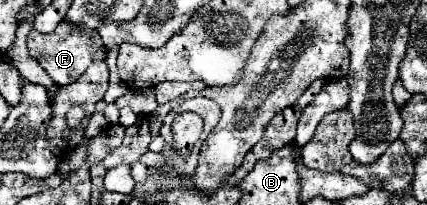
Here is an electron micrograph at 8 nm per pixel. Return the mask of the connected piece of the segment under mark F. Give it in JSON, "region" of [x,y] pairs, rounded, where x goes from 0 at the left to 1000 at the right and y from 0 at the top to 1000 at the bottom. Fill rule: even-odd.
{"region":[[[148,98],[119,166],[96,166],[77,146],[63,185],[63,234],[68,234],[73,283],[91,302],[91,322],[119,371],[129,410],[166,410],[204,341],[213,302],[246,293],[246,224],[232,166],[213,137],[157,117],[157,98]]]}

